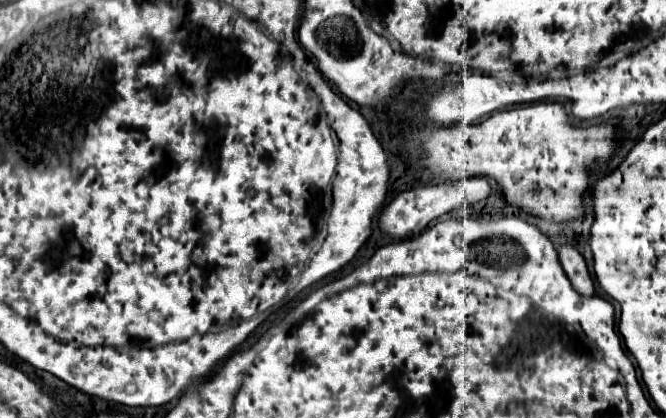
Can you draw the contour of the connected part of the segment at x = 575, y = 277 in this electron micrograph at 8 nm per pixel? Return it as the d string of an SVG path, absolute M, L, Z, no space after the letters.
M563 245L557 249L559 251L559 259L561 259L561 265L571 281L571 285L581 291L581 295L591 295L595 297L595 287L593 287L593 279L589 275L589 269L587 269L587 263L583 259L583 255L571 247L571 245Z

